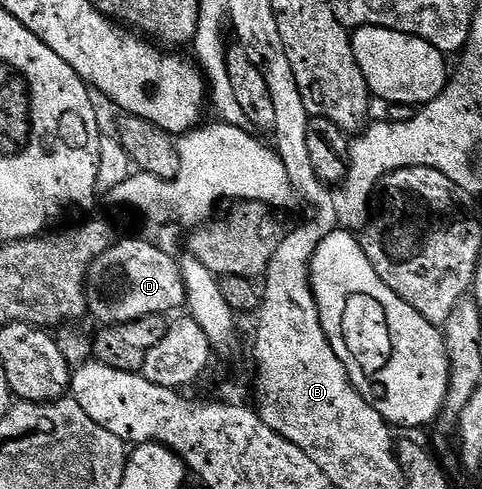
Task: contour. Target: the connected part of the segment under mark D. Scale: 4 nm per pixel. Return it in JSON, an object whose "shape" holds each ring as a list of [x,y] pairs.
{"shape":[[[115,240],[104,255],[100,255],[90,265],[86,275],[86,308],[89,316],[95,317],[99,326],[123,325],[129,321],[139,321],[148,315],[170,315],[173,309],[182,309],[186,304],[186,284],[182,278],[182,266],[173,261],[164,250],[150,241]]]}

